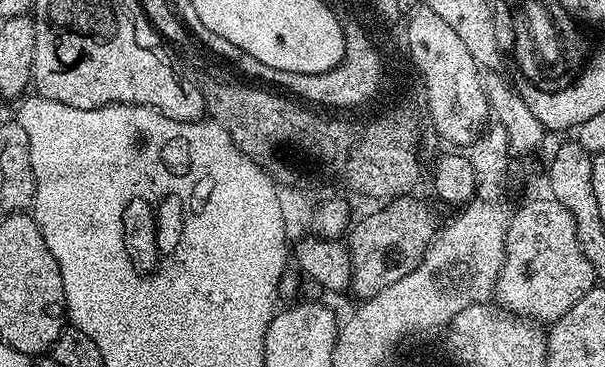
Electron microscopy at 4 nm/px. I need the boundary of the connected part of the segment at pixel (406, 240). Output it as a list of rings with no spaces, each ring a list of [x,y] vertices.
[[[411,197],[392,201],[378,213],[372,213],[364,219],[354,241],[350,244],[350,287],[359,296],[359,300],[366,300],[372,293],[380,293],[380,289],[388,289],[392,281],[400,281],[400,277],[408,277],[412,269],[430,248],[432,218],[424,209],[422,199]]]

